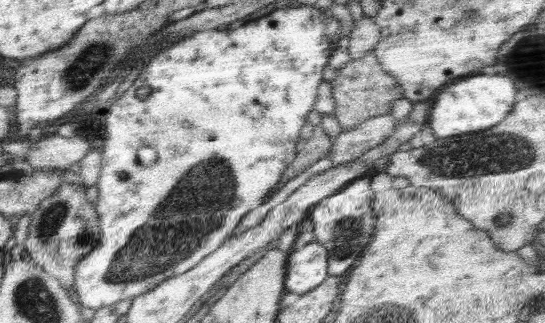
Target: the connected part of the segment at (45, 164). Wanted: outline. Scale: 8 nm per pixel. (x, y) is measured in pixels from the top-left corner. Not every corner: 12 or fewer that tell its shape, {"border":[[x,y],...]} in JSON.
{"border":[[53,133],[30,144],[34,170],[68,170],[93,146]]}

